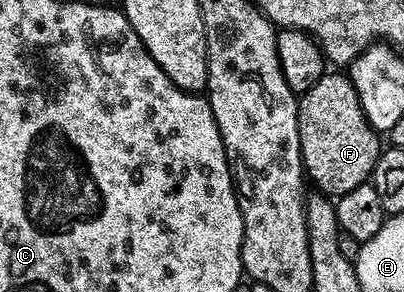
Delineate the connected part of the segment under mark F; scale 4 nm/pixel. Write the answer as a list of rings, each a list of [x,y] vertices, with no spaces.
[[[326,72],[307,92],[300,94],[297,102],[304,176],[311,185],[313,180],[318,194],[330,199],[347,195],[347,191],[355,191],[355,187],[366,184],[383,152],[382,138],[376,129],[371,128],[361,110],[352,81],[348,76],[341,74],[340,77],[337,73],[340,72]]]

